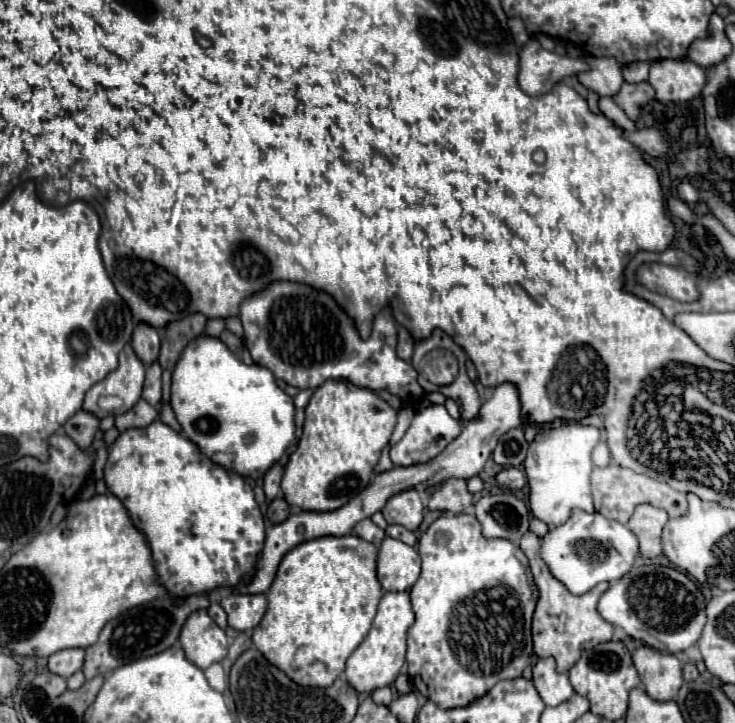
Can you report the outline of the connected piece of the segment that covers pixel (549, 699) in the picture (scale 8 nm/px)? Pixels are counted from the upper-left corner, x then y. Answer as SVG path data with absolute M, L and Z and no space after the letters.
M541 658L533 666L533 686L547 706L559 706L573 694L567 674L555 672L553 658Z

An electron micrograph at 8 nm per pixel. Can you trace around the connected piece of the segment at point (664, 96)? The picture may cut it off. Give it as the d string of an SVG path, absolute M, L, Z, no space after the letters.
M655 60L649 70L649 84L655 88L659 102L685 104L701 96L705 68L689 60Z

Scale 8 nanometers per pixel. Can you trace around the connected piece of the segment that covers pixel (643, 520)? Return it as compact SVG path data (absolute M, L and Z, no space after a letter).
M641 504L635 508L631 520L629 520L629 530L637 534L639 540L639 552L643 558L657 558L661 554L661 530L669 516L665 510Z

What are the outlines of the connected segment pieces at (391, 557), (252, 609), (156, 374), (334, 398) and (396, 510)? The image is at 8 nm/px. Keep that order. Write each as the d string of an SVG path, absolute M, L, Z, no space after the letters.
M385 538L377 558L377 578L385 592L409 590L421 572L421 558L413 546Z
M225 594L221 600L223 610L227 612L229 626L243 632L243 630L253 630L265 610L267 610L267 598L265 594Z
M155 362L147 368L145 386L143 386L143 400L147 400L153 408L161 404L161 366Z
M327 380L325 384L321 384L313 392L305 408L303 434L299 438L295 452L289 456L285 464L281 492L287 504L299 506L301 510L327 512L327 510L337 510L347 502L351 502L371 482L373 468L379 460L381 450L387 446L395 430L395 424L397 424L397 410L393 410L377 392L369 388L359 388L345 380Z
M403 490L393 494L381 510L387 524L401 524L407 530L417 530L423 520L423 500L417 490Z

